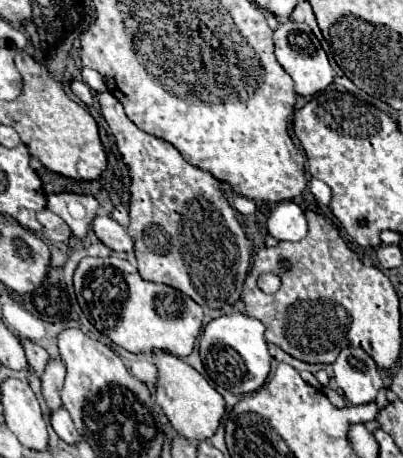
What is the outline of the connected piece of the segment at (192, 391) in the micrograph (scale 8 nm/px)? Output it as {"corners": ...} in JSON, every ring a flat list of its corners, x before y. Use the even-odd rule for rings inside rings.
{"corners":[[157,353,155,365,159,369,159,381,157,381,157,393,155,403,161,405,173,427,187,437,189,441,205,441,215,435,221,417,225,415,225,399,223,395,211,387,211,383,189,363,185,363,181,357,171,353]]}

